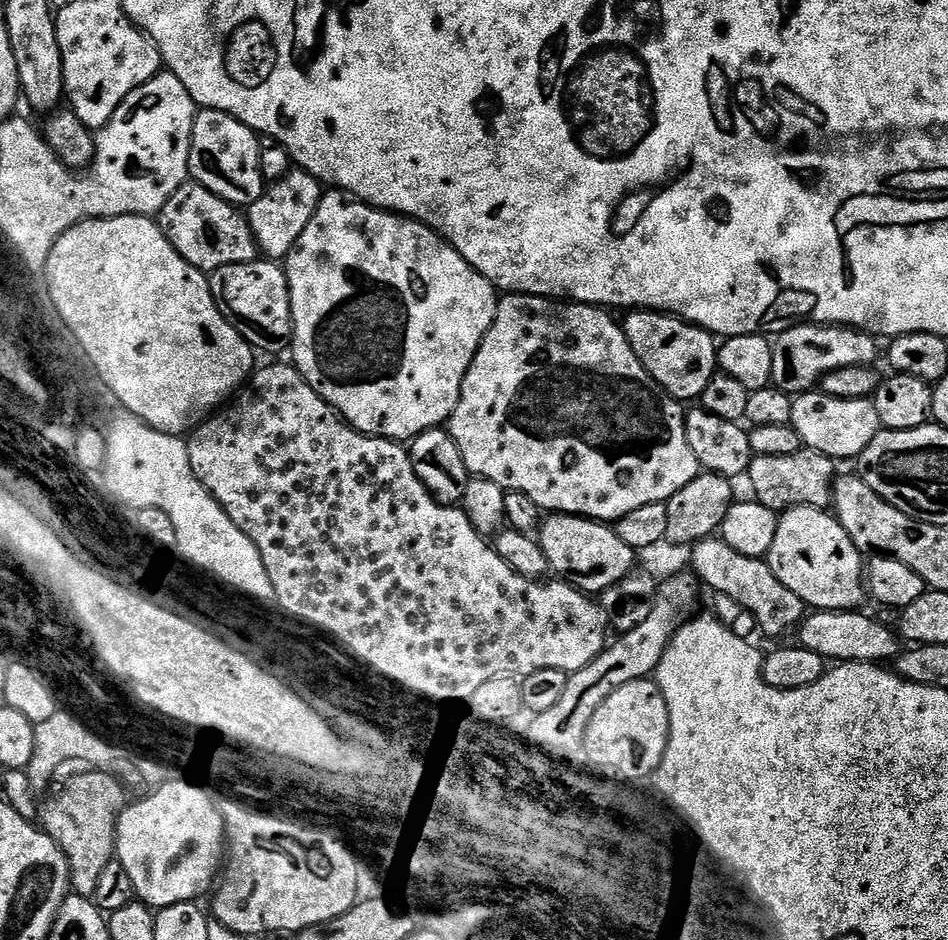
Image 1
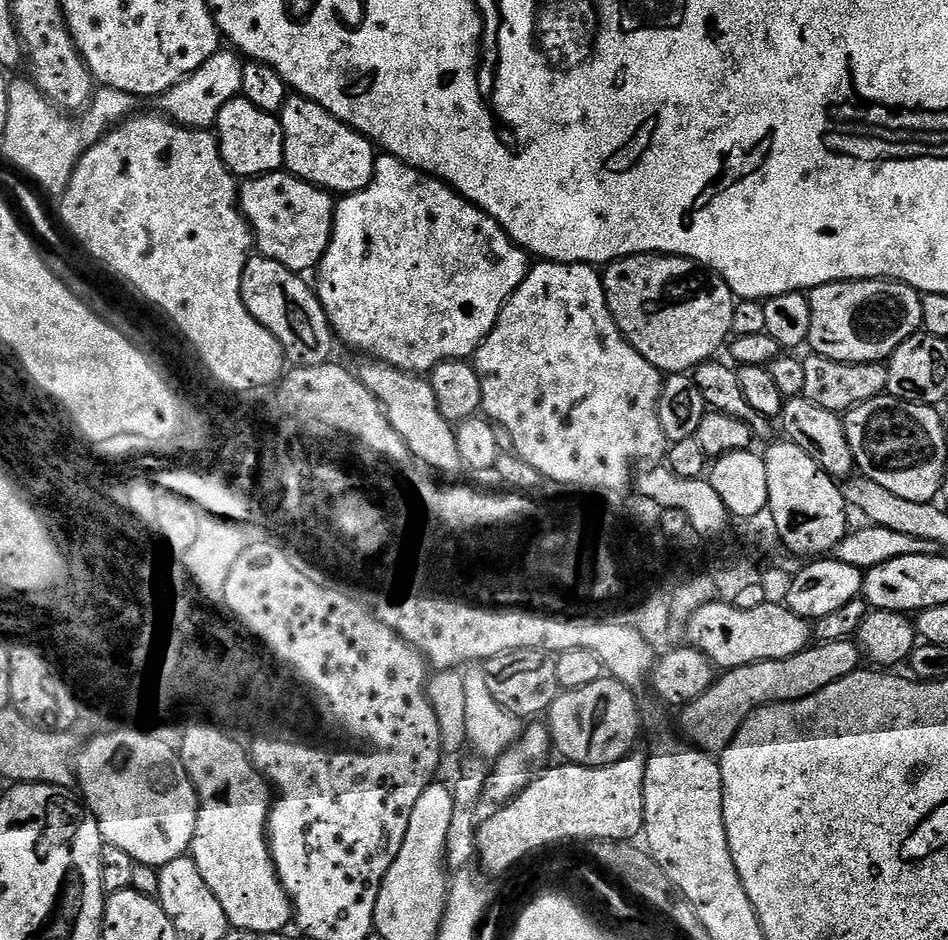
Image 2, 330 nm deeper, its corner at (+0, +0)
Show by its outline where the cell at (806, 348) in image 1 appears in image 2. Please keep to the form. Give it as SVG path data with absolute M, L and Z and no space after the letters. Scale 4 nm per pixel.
M839 280L811 289L807 298L810 302L807 347L815 355L825 356L834 362L878 364L887 361L893 350L922 328L921 293L897 280Z

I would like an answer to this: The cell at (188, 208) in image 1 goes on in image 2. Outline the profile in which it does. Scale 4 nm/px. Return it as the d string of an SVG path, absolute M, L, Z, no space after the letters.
M287 170L267 172L245 179L238 188L240 212L248 219L254 233L254 248L259 255L274 262L282 262L291 272L308 274L319 265L326 254L332 237L332 223L336 217L337 197L324 188L314 186Z

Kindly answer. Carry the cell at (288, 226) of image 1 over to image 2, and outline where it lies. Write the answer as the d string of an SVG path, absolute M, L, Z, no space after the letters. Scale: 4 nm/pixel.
M295 94L289 95L278 115L284 131L284 168L293 176L333 194L357 192L371 184L378 152L358 130L334 118L318 102Z

